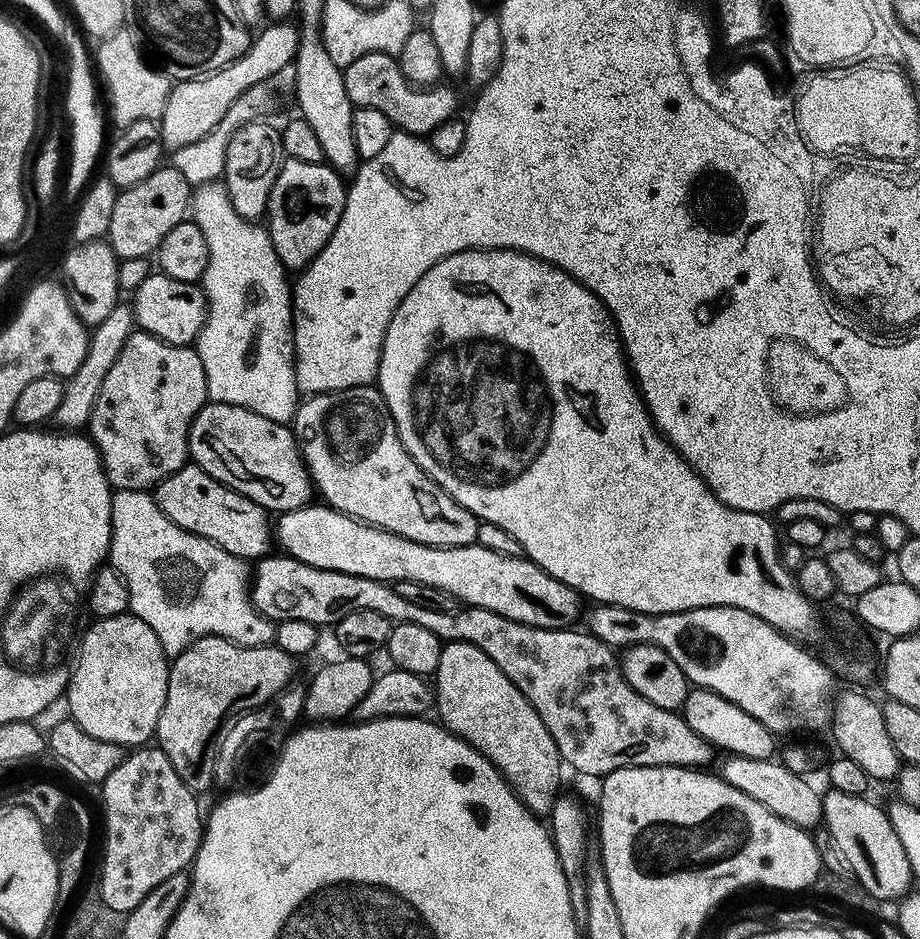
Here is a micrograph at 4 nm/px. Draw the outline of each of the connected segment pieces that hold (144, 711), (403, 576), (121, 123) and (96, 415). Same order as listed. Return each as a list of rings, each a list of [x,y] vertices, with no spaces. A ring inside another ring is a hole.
[[[131,614],[123,616],[111,616],[105,620],[97,619],[96,624],[92,624],[84,632],[84,637],[80,640],[80,653],[76,656],[76,668],[71,669],[71,676],[66,691],[66,697],[69,700],[70,719],[75,722],[86,734],[92,738],[102,738],[102,742],[114,742],[119,744],[125,750],[135,749],[137,746],[144,746],[149,743],[156,735],[158,718],[162,714],[162,706],[166,702],[166,686],[168,685],[168,669],[170,667],[169,657],[165,655],[162,642],[158,640],[158,635],[150,628],[140,617]]]
[[[323,502],[309,503],[307,506],[279,513],[274,524],[274,540],[281,544],[283,551],[298,562],[311,568],[334,570],[342,574],[354,574],[371,580],[399,582],[409,580],[415,584],[424,584],[427,588],[435,588],[441,594],[449,592],[465,605],[474,608],[485,608],[494,614],[502,614],[502,618],[522,622],[535,628],[567,628],[574,624],[580,612],[582,597],[576,589],[563,584],[558,578],[546,574],[533,560],[523,554],[507,556],[494,550],[486,550],[478,543],[468,544],[464,548],[432,548],[429,544],[418,544],[407,540],[404,536],[394,535],[373,524],[365,524],[347,516],[336,508],[329,508]]]
[[[119,32],[116,33],[112,36],[108,36],[105,37],[99,44],[101,44],[96,52],[96,56],[95,56],[95,52],[94,52],[94,62],[96,65],[96,62],[98,64],[98,66],[96,65],[97,71],[99,72],[99,75],[101,76],[101,79],[105,80],[107,86],[108,86],[108,92],[110,94],[110,104],[112,106],[112,116],[111,116],[111,112],[110,112],[110,118],[112,121],[112,118],[115,122],[116,125],[118,125],[119,129],[126,129],[127,127],[129,127],[132,123],[136,123],[138,121],[142,121],[142,120],[151,120],[151,121],[157,121],[161,114],[164,113],[165,110],[165,106],[166,106],[166,102],[168,101],[169,98],[169,90],[171,88],[172,82],[171,79],[167,79],[164,75],[152,70],[148,65],[144,64],[140,54],[138,51],[140,51],[139,45],[133,40],[133,38],[131,37],[131,35],[129,35],[127,32]]]
[[[133,331],[106,372],[86,425],[92,443],[100,452],[109,485],[116,490],[152,490],[161,480],[184,467],[189,459],[187,441],[172,440],[172,435],[176,432],[176,424],[187,425],[208,399],[207,376],[195,347],[167,344],[149,332]]]

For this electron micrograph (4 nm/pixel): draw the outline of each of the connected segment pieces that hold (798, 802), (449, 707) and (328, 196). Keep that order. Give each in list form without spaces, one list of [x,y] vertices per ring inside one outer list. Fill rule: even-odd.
[[[735,754],[729,755],[727,759],[718,769],[720,779],[737,788],[742,794],[754,798],[754,802],[762,802],[762,806],[766,806],[770,814],[778,814],[778,818],[805,830],[812,830],[812,827],[821,823],[823,797],[809,789],[802,776],[791,772],[779,759],[759,760]]]
[[[449,640],[441,647],[434,673],[434,712],[439,723],[449,732],[462,737],[503,774],[504,780],[526,808],[538,817],[547,817],[557,796],[562,792],[560,751],[558,746],[554,746],[554,738],[550,738],[550,730],[546,730],[546,722],[538,718],[534,706],[530,706],[518,686],[514,686],[514,682],[510,682],[510,678],[506,678],[506,674],[502,674],[498,666],[494,666],[494,662],[481,648],[465,640]]]
[[[286,158],[282,163],[279,176],[271,188],[271,196],[268,199],[266,222],[267,220],[269,222],[267,222],[269,238],[273,242],[275,253],[286,269],[298,272],[308,267],[313,258],[328,244],[341,214],[344,213],[347,187],[341,178],[343,178],[341,173],[327,163],[308,163],[290,158]]]

